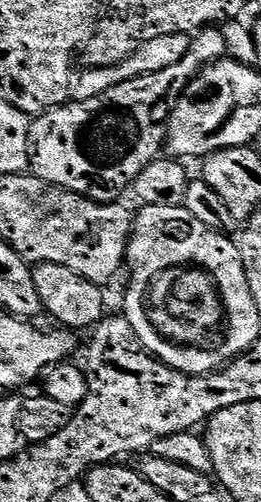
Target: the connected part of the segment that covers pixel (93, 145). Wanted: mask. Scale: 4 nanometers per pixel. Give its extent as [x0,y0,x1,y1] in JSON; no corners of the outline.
[29,27,227,203]

